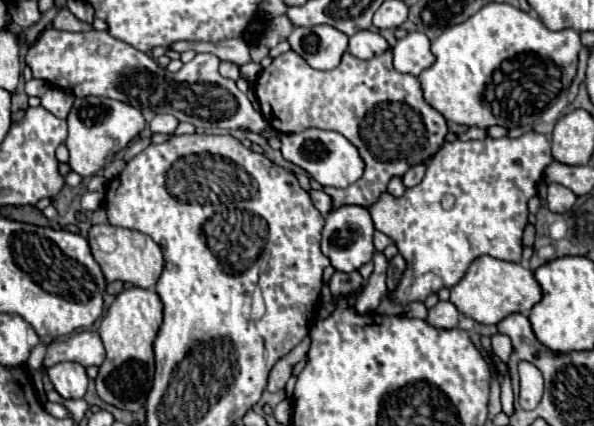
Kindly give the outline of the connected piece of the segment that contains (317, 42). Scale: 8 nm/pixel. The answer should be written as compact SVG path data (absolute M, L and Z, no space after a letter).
M333 26L295 28L289 36L289 44L311 68L333 70L347 50L347 36Z

